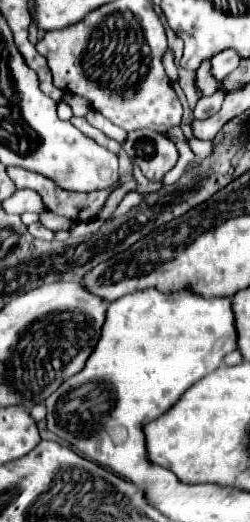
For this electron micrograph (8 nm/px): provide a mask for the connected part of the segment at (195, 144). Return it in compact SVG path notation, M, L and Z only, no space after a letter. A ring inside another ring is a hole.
M197 138L189 140L189 146L191 146L191 150L195 152L195 156L197 156L199 160L203 160L203 158L215 148L211 140L197 140Z

